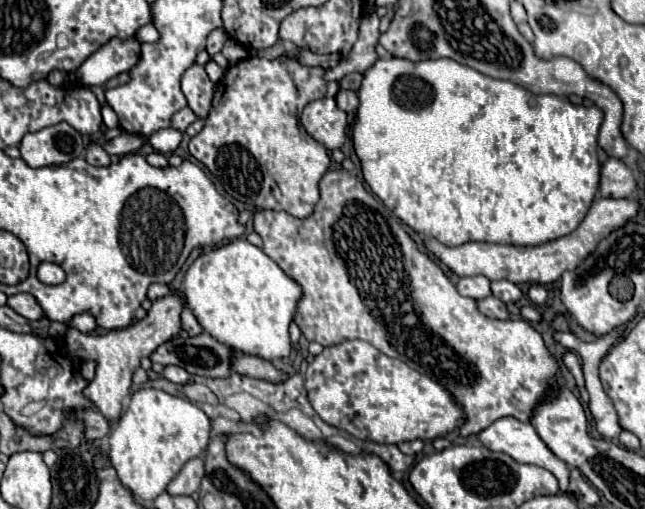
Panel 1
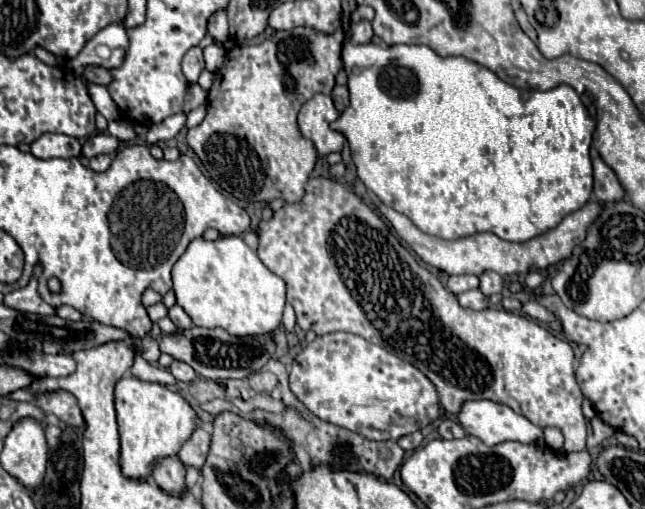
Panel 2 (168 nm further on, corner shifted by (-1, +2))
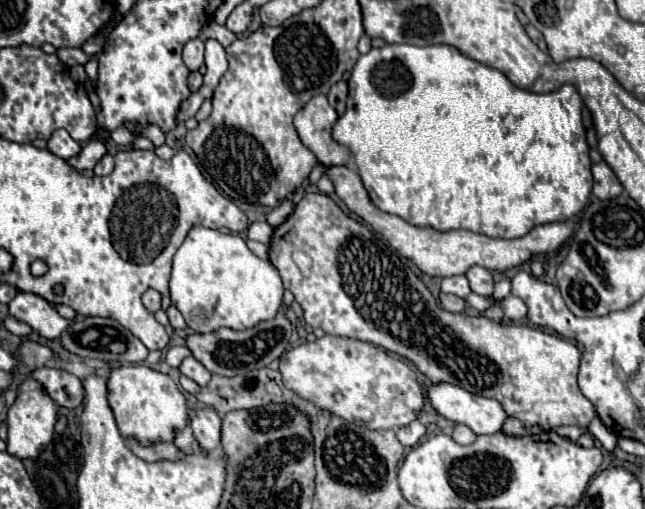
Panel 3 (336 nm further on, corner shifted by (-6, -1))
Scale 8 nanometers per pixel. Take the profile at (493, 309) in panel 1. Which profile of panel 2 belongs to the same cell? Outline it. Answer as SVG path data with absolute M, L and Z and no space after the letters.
M468 290L456 296L458 304L464 308L472 308L472 310L484 310L488 308L488 298L484 294L480 294L480 290Z

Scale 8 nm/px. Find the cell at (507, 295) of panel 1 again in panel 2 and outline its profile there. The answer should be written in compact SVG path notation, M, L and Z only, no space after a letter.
M486 270L486 272L482 272L478 278L480 278L480 286L478 286L478 290L480 290L482 294L486 294L486 296L490 296L490 294L498 294L498 292L504 288L504 280L502 280L502 276L496 274L496 272Z

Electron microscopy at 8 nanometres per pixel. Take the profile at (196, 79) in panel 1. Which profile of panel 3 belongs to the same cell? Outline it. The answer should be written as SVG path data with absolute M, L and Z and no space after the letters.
M197 37L197 39L191 39L185 49L183 49L183 61L187 65L189 71L199 71L201 65L203 65L203 53L205 53L205 45L203 41Z

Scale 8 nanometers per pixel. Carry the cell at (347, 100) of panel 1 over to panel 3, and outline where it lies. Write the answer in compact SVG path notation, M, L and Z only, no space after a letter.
M339 81L337 85L331 87L331 91L327 93L329 97L329 103L333 105L333 109L341 115L345 113L345 101L347 101L347 83L345 81Z

